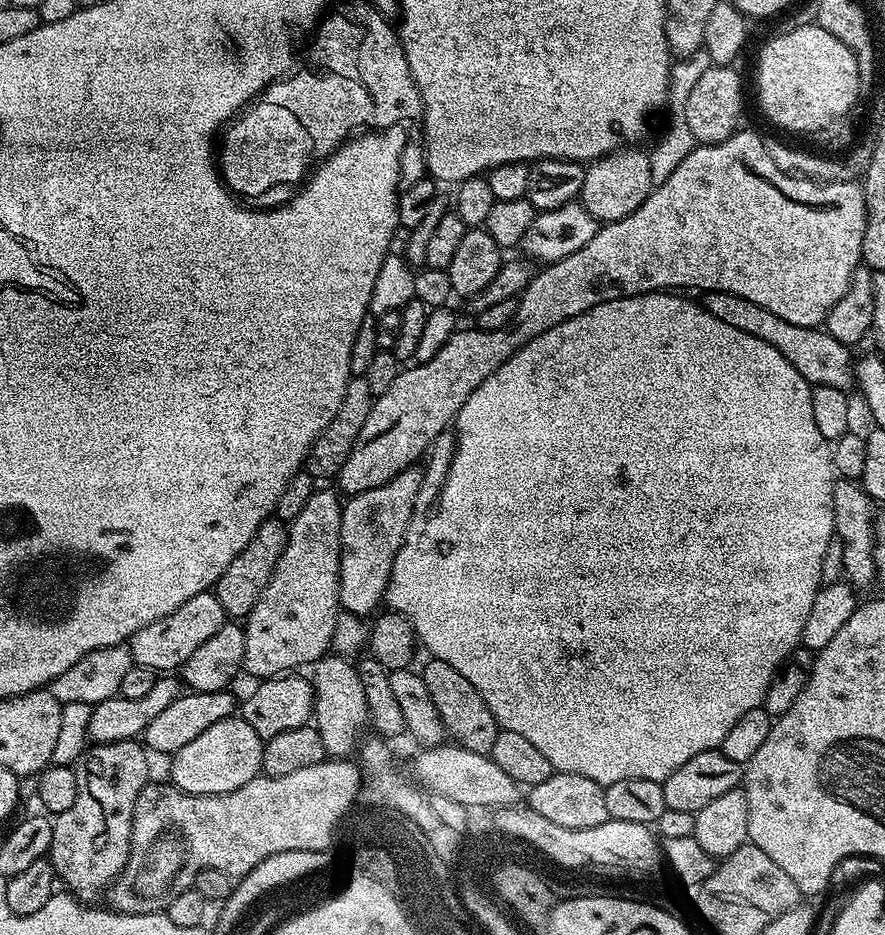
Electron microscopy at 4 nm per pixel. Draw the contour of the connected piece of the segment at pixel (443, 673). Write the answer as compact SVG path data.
M429 659L428 665L422 668L422 675L426 682L426 690L430 690L430 698L434 698L434 706L438 706L438 714L444 723L445 733L460 747L470 750L474 754L483 756L491 753L494 738L502 731L496 723L494 714L490 714L490 706L482 702L482 694L454 670L454 666L446 666L446 662Z

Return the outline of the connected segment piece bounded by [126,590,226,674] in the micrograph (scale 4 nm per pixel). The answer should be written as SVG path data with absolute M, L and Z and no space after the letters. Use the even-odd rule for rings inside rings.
M209 590L202 594L194 594L178 610L166 614L166 618L158 618L158 622L150 622L150 626L142 626L127 641L133 665L137 668L148 668L157 674L172 674L183 669L186 658L198 650L220 627L226 623L222 610L222 602L218 602L215 591Z

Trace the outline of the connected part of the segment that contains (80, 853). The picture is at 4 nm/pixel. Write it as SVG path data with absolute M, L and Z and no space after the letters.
M139 739L92 744L76 760L74 767L78 778L78 798L70 810L59 813L52 820L52 850L50 859L59 883L81 902L96 902L105 895L106 889L126 866L132 841L132 819L138 794L150 783L148 776L150 752Z

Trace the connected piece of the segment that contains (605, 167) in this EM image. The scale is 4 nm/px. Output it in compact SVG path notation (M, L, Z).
M617 149L610 155L601 156L586 169L580 203L598 222L612 223L628 217L649 197L656 184L655 167L647 151Z

